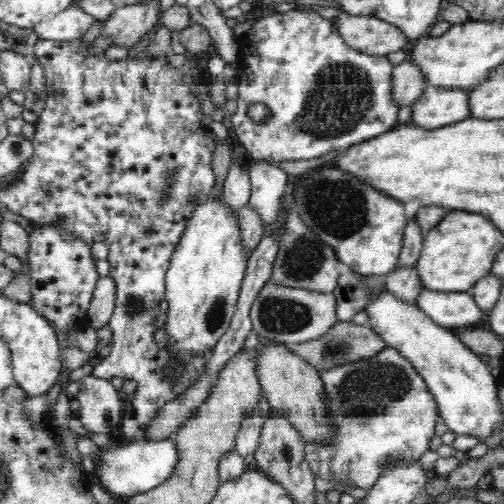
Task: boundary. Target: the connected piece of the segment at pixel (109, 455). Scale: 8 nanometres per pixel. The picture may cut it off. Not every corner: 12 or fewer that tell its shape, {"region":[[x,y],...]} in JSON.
{"region":[[174,435],[102,452],[110,493],[134,496],[176,468]]}

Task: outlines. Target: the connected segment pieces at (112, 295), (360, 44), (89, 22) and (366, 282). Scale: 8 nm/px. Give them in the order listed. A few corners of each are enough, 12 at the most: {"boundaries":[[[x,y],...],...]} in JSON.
{"boundaries":[[[98,279],[87,317],[98,330],[110,323],[116,303],[116,281]],[[339,12],[350,48],[382,56],[411,43],[395,25]],[[72,3],[33,29],[40,39],[82,38],[95,22]],[[338,264],[337,320],[352,318],[385,288],[385,275],[365,276]]]}

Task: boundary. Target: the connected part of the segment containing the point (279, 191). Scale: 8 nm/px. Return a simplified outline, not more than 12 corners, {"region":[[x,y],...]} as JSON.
{"region":[[268,160],[249,169],[248,205],[264,223],[276,226],[288,178]]}

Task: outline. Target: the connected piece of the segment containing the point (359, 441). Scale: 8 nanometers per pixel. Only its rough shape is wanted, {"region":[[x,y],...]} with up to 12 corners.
{"region":[[395,348],[318,373],[334,444],[316,478],[369,490],[420,460],[439,405]]}

